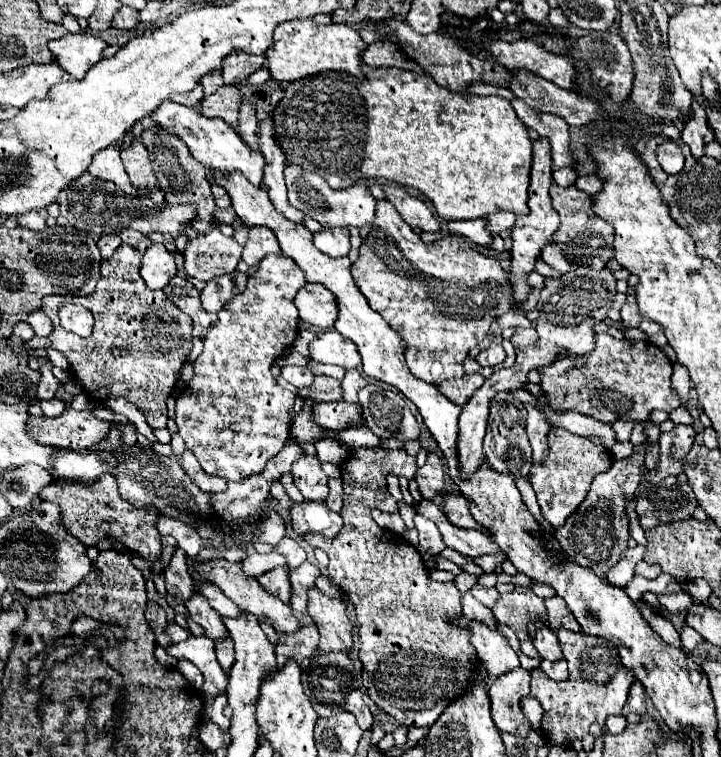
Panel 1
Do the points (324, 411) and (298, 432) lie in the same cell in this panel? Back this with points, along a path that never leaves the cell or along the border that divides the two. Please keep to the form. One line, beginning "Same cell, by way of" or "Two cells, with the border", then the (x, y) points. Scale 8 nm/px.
Two cells, with the border (314, 403), (314, 407), (312, 407), (313, 422), (315, 424), (318, 424), (319, 426), (322, 426), (324, 429), (336, 431)

